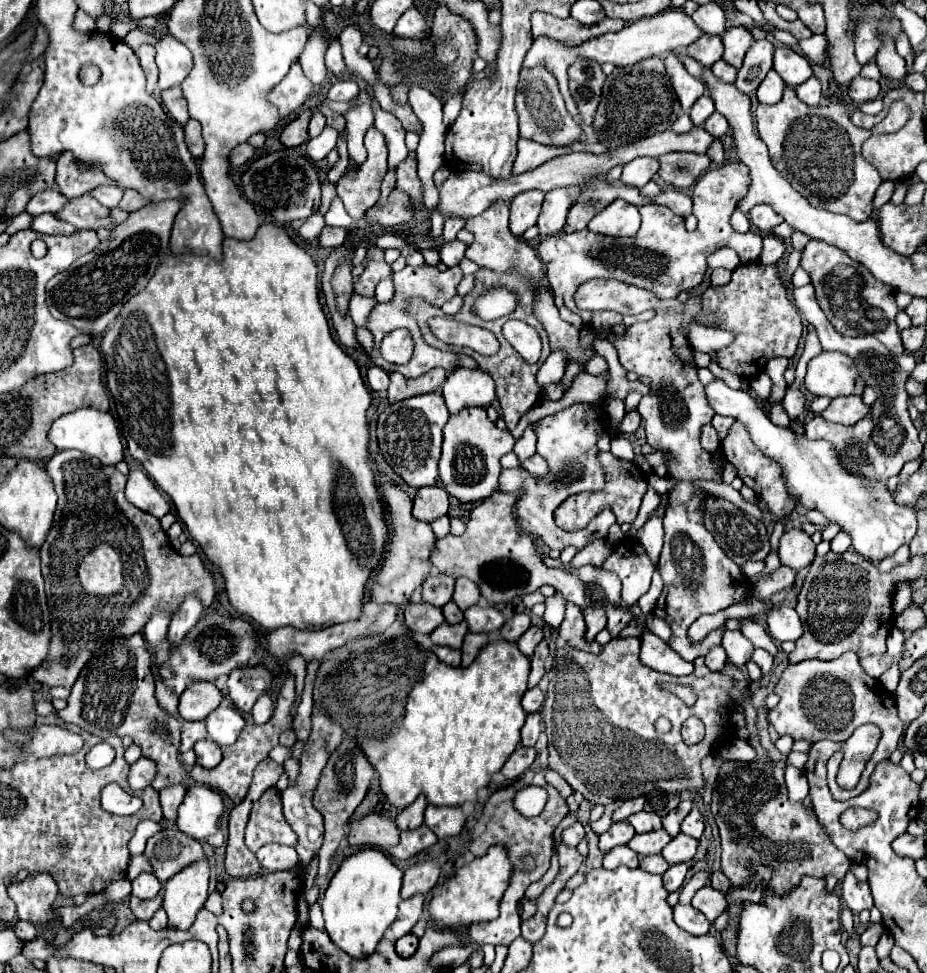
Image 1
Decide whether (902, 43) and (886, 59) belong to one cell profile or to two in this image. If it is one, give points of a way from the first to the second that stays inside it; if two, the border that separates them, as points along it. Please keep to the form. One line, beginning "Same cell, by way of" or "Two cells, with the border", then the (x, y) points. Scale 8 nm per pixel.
Two cells, with the border (895, 41), (896, 51), (899, 53), (899, 56), (902, 56), (905, 59), (906, 71), (908, 73)

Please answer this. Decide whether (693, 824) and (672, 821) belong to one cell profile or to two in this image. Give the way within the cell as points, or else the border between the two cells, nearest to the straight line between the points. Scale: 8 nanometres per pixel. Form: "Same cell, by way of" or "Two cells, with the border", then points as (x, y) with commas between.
Two cells, with the border (680, 833), (681, 822), (683, 822), (683, 820), (689, 815), (689, 812), (691, 812), (691, 810), (696, 805)

